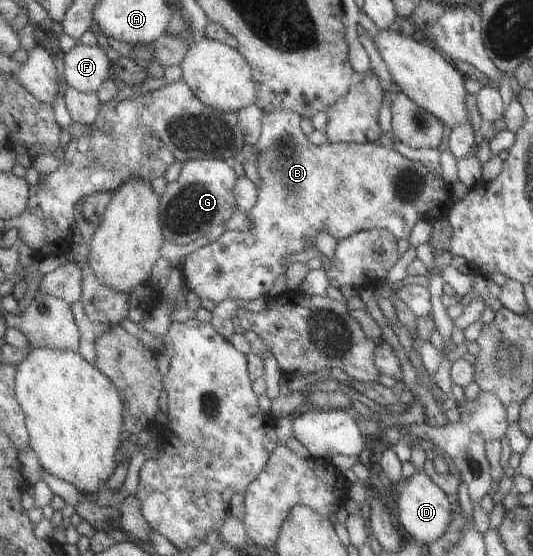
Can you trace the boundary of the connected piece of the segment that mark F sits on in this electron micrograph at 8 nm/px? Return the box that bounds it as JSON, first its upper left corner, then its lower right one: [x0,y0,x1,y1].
[62,42,112,93]

